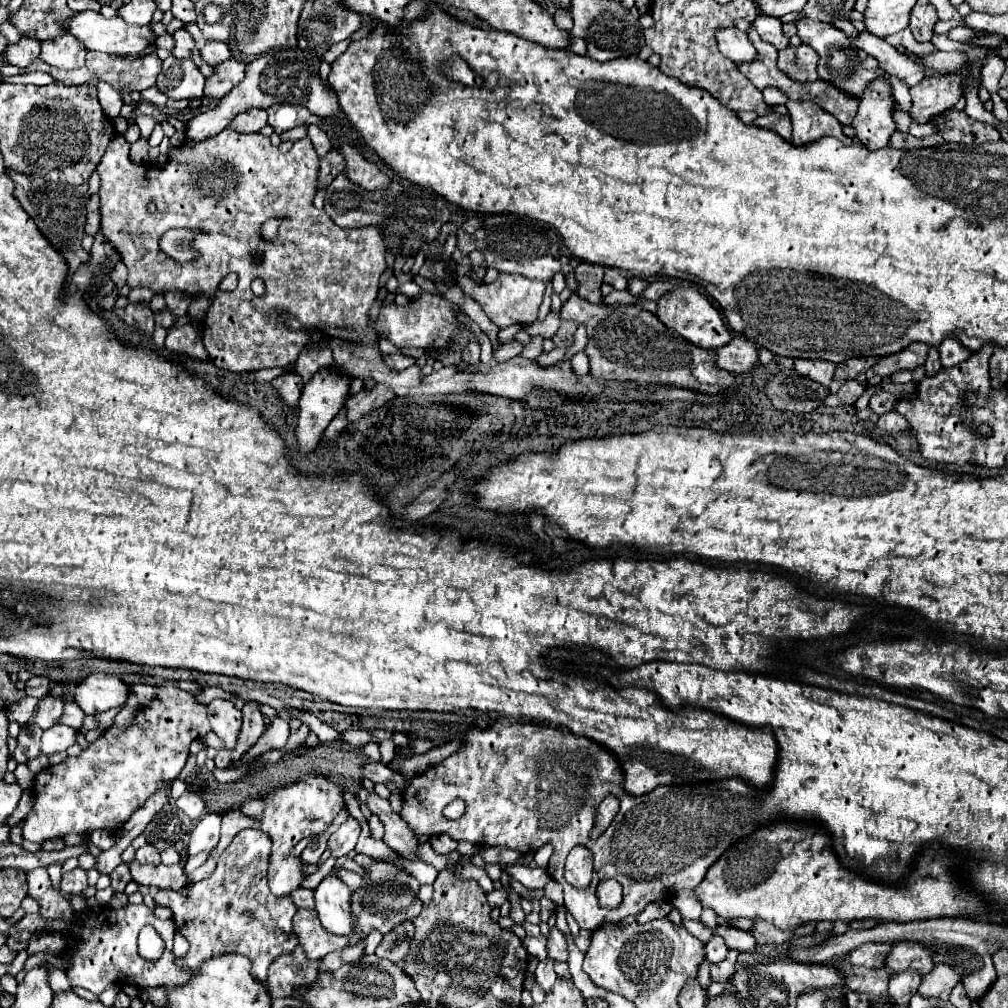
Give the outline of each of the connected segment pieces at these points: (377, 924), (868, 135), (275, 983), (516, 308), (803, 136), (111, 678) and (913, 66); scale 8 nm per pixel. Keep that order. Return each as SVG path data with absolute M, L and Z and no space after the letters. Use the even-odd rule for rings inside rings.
M389 863L371 865L371 867L367 867L367 871L369 871L369 877L365 877L361 887L351 895L353 915L355 915L355 929L353 929L353 935L349 937L351 939L349 945L357 943L371 929L379 929L381 933L387 933L403 921L413 921L419 915L421 907L423 907L423 903L417 897L419 881L413 879L409 873L397 871Z
M877 77L867 85L861 97L859 111L853 119L853 127L857 139L865 143L869 149L887 147L891 135L897 131L893 119L893 101L893 89L887 77Z
M303 947L293 949L289 955L281 955L269 967L267 987L275 997L289 997L297 989L309 989L319 977L319 963L309 959Z
M499 273L499 277L493 283L485 283L485 281L477 281L469 275L459 277L457 275L457 285L463 289L463 293L471 299L475 299L481 309L489 315L489 319L505 329L513 323L521 323L521 325L529 325L537 319L537 307L541 305L543 299L543 291L545 291L545 283L543 281L533 281L521 275L511 275L511 273Z
M787 101L785 105L793 121L793 145L807 145L825 135L831 135L841 143L853 141L843 133L841 123L823 111L815 101Z
M91 673L75 687L73 699L81 705L87 715L93 715L113 707L121 707L127 701L129 693L129 685L117 675Z
M863 31L859 39L853 41L859 49L863 49L865 53L869 53L871 57L875 57L879 61L879 67L889 75L889 77L897 77L901 81L905 81L909 87L917 85L921 79L925 79L925 69L919 61L915 61L913 57L899 53L893 45L889 45L885 39L875 37L873 33Z

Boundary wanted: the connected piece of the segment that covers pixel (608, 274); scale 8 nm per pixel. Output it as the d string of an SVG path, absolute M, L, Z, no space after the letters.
M607 267L607 269L605 269L605 283L613 285L617 291L627 289L627 279L625 279L617 269L613 269L613 267Z

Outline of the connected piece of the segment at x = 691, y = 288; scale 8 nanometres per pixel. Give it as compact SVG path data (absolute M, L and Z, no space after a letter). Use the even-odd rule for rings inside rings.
M681 285L681 287L665 293L657 301L657 313L655 315L665 327L679 333L683 339L687 339L689 343L693 343L701 349L725 347L733 339L733 333L723 323L721 313L715 309L715 305L695 285Z

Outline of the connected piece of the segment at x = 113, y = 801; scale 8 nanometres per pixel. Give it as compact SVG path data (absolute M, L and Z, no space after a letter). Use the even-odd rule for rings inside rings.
M163 683L159 687L157 699L151 701L149 707L141 709L129 729L115 729L109 727L101 739L97 739L89 749L81 751L77 757L67 757L59 765L51 765L45 771L37 773L35 777L35 805L31 813L25 819L23 825L23 837L33 843L41 843L45 839L53 839L59 835L75 833L75 835L89 835L97 829L107 831L119 831L123 823L129 821L129 817L145 805L145 801L159 791L159 785L163 781L173 781L179 777L187 755L189 745L199 735L205 735L211 731L209 719L207 719L207 707L197 703L191 693L179 689L175 683Z

